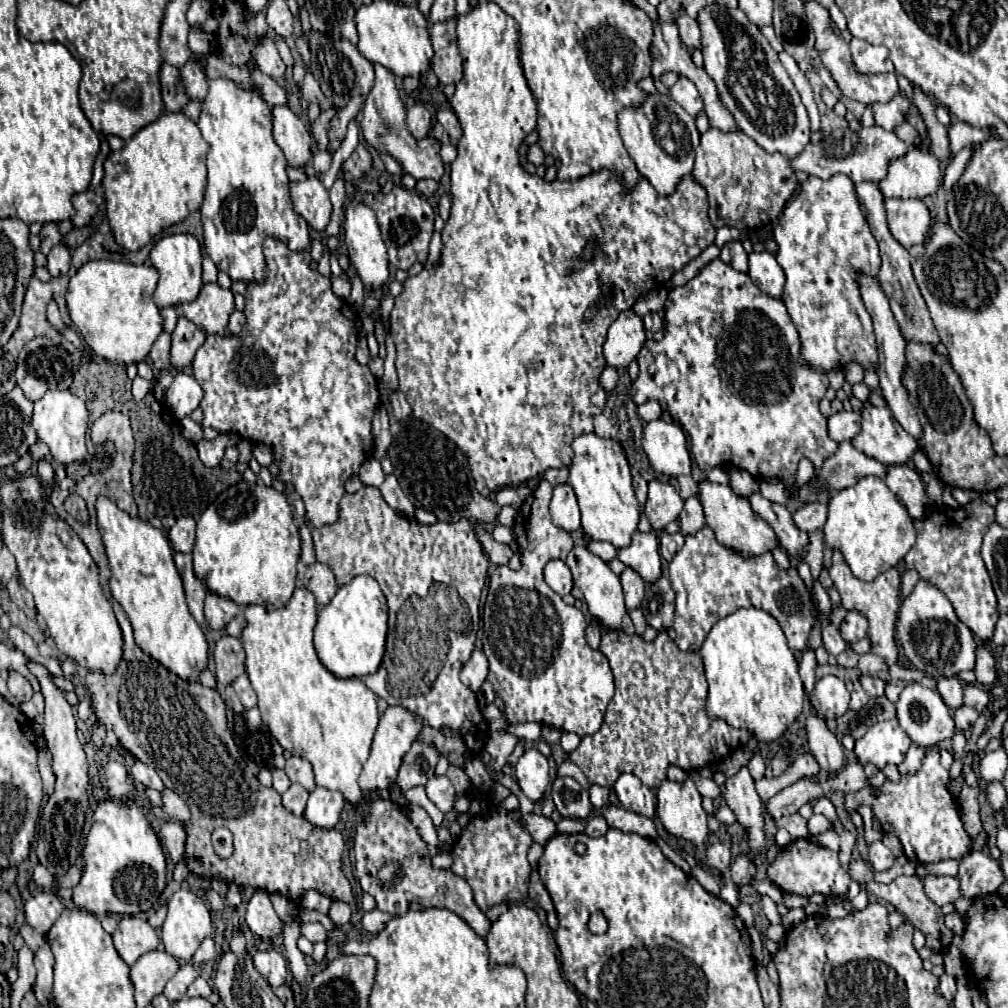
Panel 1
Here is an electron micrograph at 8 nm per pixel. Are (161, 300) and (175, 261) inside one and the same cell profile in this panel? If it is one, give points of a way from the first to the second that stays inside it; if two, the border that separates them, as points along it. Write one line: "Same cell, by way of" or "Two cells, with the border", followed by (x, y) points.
Same cell, by way of (176, 280)

